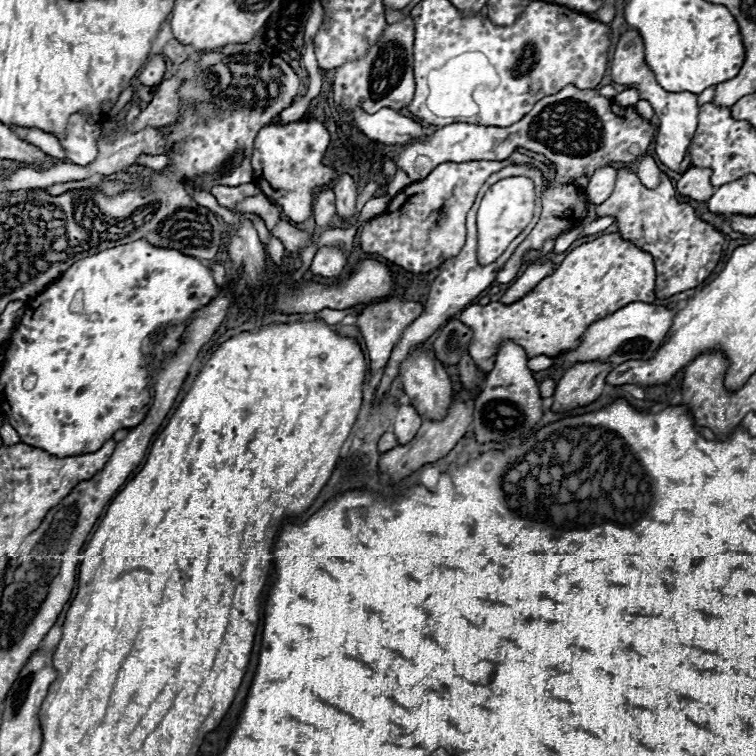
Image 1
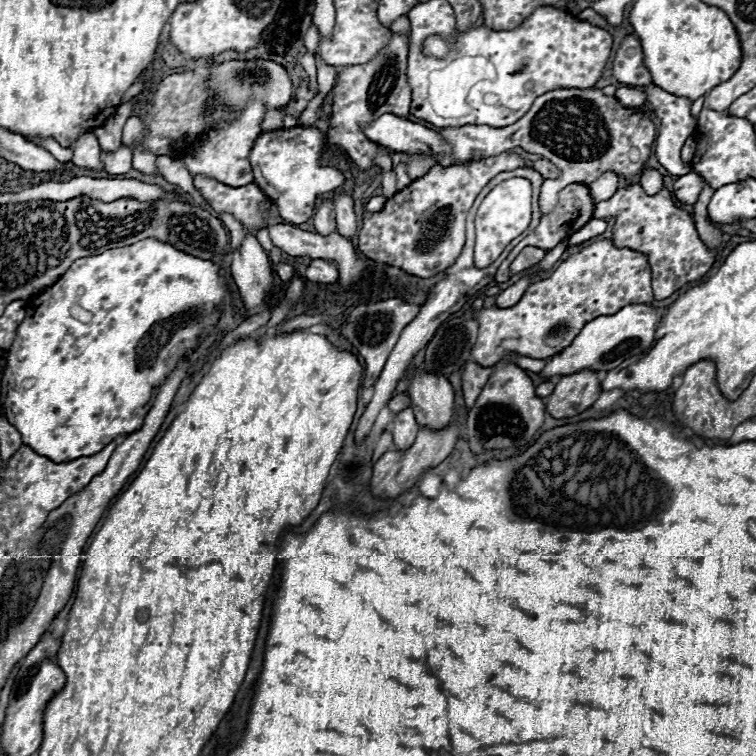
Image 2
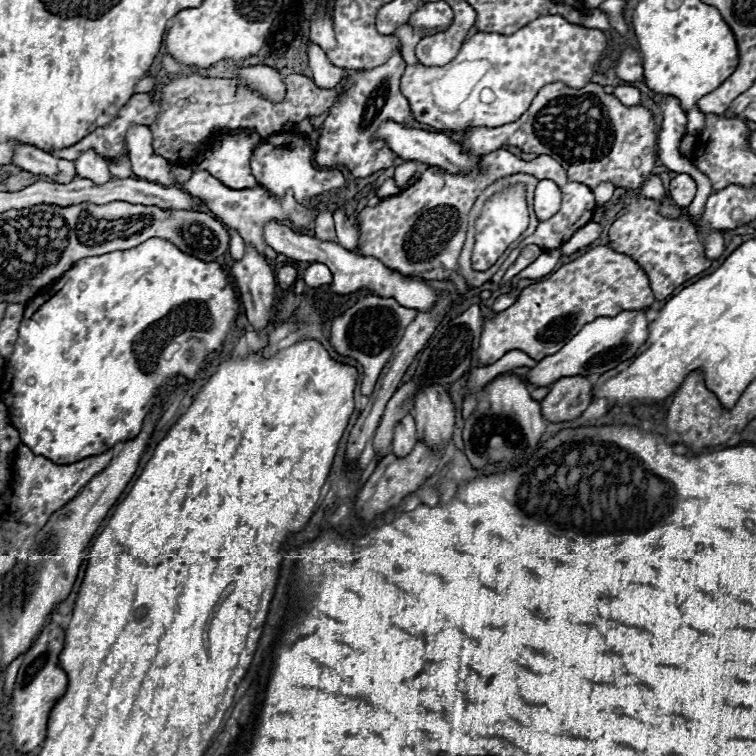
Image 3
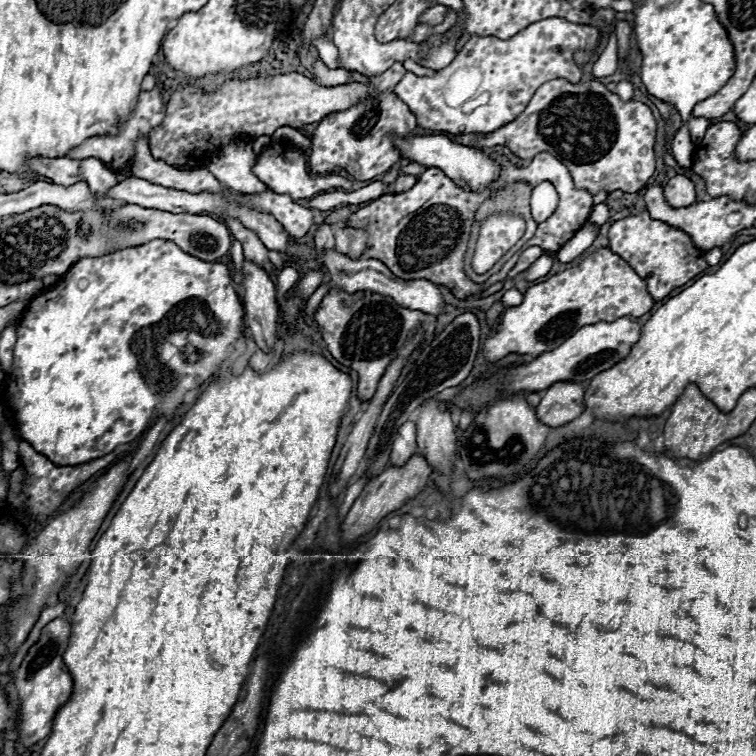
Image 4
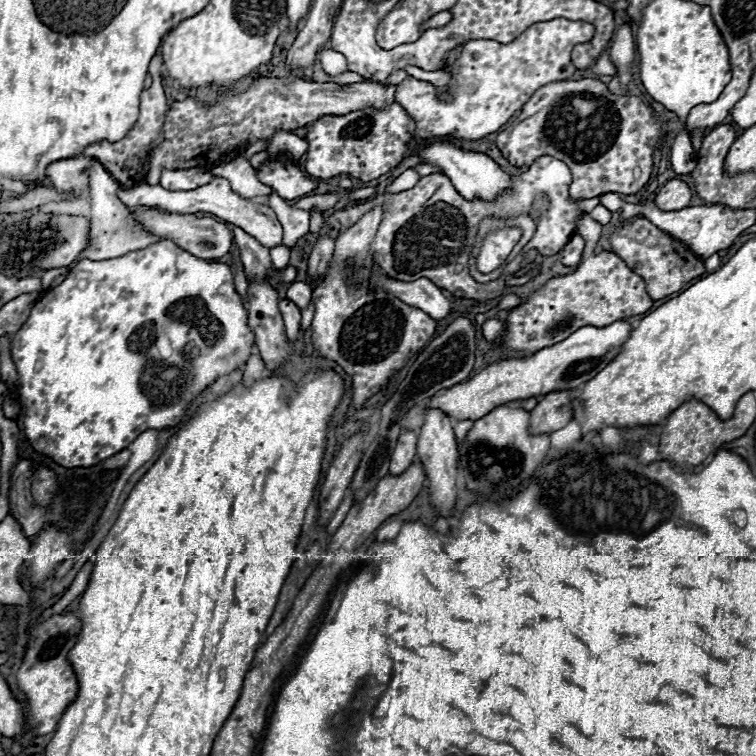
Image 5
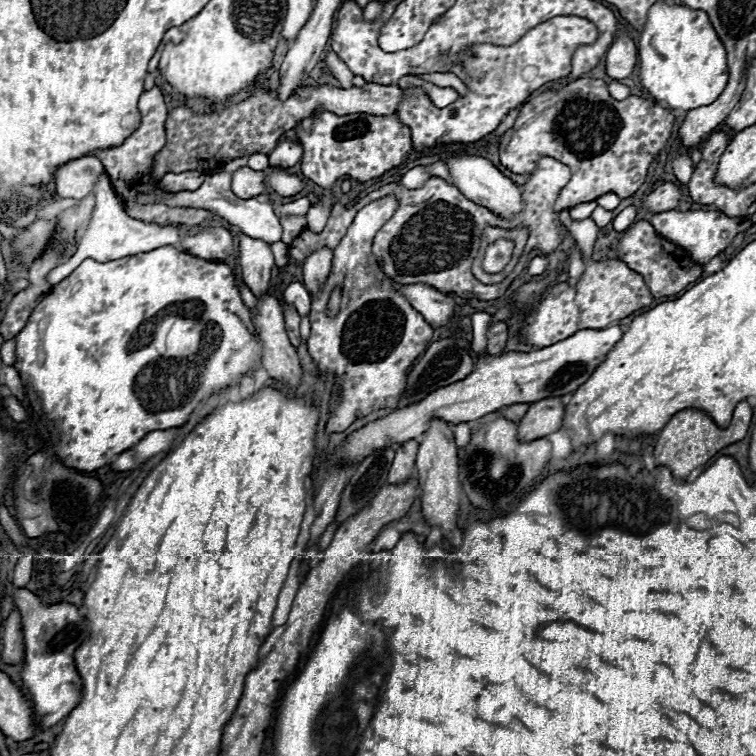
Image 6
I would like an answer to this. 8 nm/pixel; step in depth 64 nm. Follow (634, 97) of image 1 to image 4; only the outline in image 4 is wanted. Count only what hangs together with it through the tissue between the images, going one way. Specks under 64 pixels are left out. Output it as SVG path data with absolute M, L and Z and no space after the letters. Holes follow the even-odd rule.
M622 80L622 82L618 82L618 86L616 86L616 94L618 94L624 102L630 102L630 100L634 98L634 86L632 86L628 80Z

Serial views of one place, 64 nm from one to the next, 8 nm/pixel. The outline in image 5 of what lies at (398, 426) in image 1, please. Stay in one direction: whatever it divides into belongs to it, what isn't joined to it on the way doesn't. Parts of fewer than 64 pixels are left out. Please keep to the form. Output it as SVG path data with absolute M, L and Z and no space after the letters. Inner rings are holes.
M412 430L400 432L394 454L392 454L392 462L390 462L392 474L402 474L410 466L410 462L416 456L416 440L418 440L416 432L412 432Z

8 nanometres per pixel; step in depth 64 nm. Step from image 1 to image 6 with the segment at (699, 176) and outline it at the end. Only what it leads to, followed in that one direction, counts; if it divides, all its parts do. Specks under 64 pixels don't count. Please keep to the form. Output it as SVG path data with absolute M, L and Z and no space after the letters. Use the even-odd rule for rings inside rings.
M666 182L664 186L656 188L648 198L646 202L642 204L644 210L650 210L650 212L666 212L666 210L676 210L680 206L684 198L684 188L674 184L674 182Z

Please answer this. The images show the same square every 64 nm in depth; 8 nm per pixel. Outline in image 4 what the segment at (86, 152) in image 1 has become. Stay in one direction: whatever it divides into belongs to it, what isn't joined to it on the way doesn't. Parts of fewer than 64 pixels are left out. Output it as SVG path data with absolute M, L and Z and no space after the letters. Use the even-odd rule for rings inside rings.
M84 158L80 160L80 176L88 182L90 190L96 194L104 194L108 188L118 184L114 172L100 158Z

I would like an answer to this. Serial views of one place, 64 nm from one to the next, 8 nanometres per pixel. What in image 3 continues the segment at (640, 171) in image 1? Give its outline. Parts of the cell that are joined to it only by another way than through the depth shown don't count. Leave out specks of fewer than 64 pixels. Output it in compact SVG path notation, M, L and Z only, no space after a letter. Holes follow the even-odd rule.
M650 174L646 178L646 182L640 186L640 192L646 196L646 198L654 198L654 200L662 200L666 196L666 190L662 186L662 180L660 176L656 174Z

